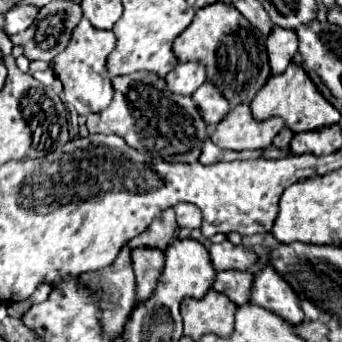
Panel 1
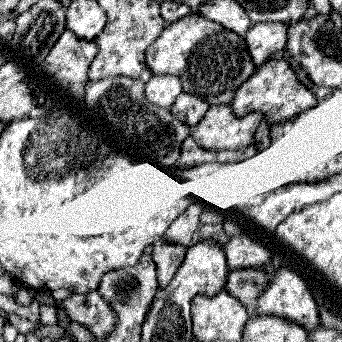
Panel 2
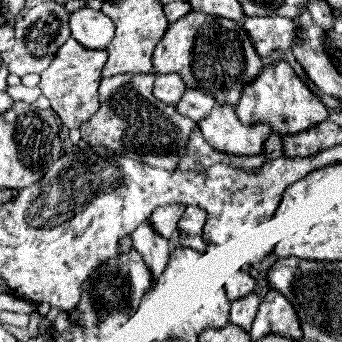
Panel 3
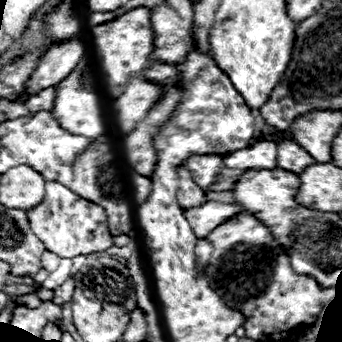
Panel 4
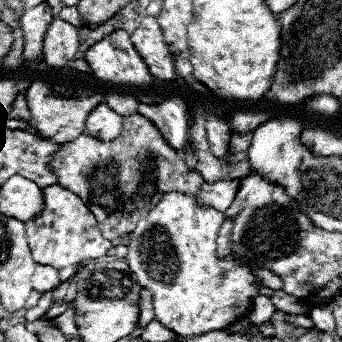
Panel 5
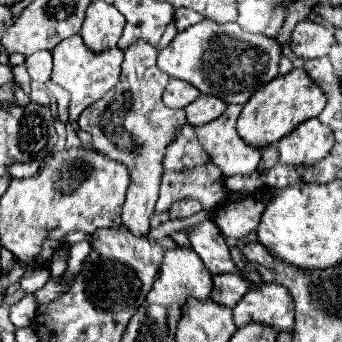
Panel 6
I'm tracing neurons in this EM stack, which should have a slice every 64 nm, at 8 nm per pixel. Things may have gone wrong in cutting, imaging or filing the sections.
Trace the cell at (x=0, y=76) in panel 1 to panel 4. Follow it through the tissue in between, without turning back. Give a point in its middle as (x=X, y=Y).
(x=63, y=295)

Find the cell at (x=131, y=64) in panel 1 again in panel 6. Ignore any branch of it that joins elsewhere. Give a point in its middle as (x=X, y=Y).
(x=147, y=17)

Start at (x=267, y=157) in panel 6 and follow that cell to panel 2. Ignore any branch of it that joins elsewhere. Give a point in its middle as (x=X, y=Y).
(x=263, y=137)

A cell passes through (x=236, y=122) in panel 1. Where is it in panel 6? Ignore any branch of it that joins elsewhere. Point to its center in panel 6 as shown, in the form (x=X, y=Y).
(x=221, y=141)

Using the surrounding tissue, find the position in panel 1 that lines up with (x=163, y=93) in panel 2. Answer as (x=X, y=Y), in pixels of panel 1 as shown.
(x=186, y=84)

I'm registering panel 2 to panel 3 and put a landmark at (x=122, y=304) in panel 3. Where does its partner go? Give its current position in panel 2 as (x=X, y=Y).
(x=138, y=297)

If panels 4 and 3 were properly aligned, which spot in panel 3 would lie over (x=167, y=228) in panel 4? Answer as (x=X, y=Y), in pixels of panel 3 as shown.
(x=126, y=197)

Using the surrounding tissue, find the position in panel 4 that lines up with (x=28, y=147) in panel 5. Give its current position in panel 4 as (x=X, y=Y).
(x=43, y=137)

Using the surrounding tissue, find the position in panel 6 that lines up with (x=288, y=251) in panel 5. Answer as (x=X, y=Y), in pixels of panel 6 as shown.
(x=91, y=302)

